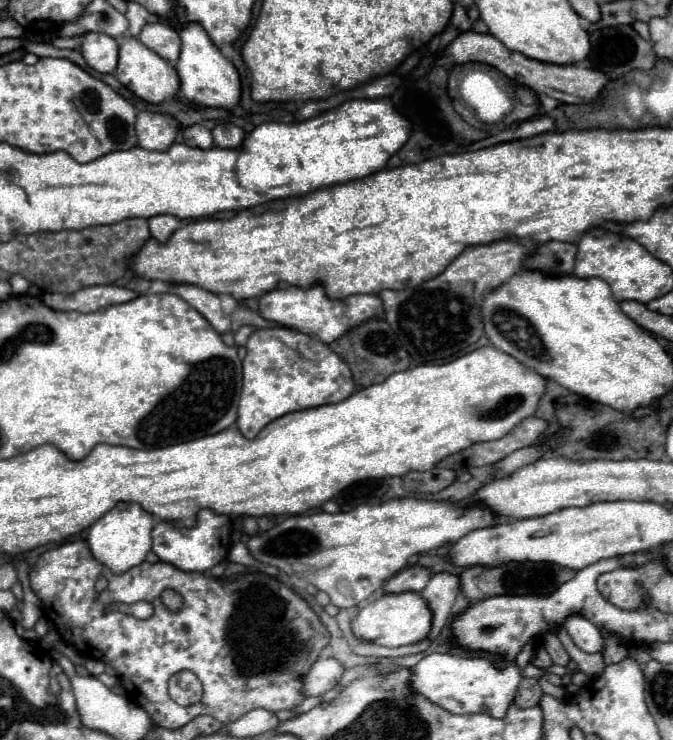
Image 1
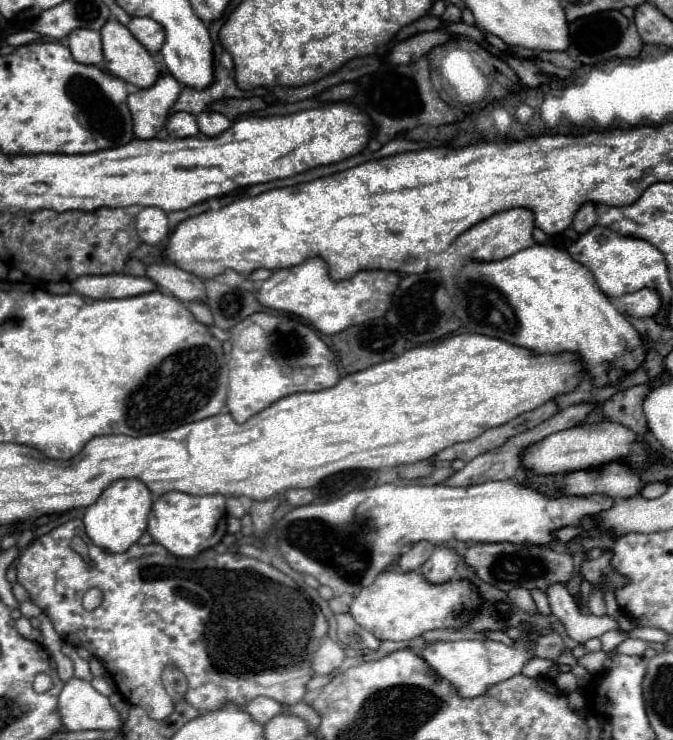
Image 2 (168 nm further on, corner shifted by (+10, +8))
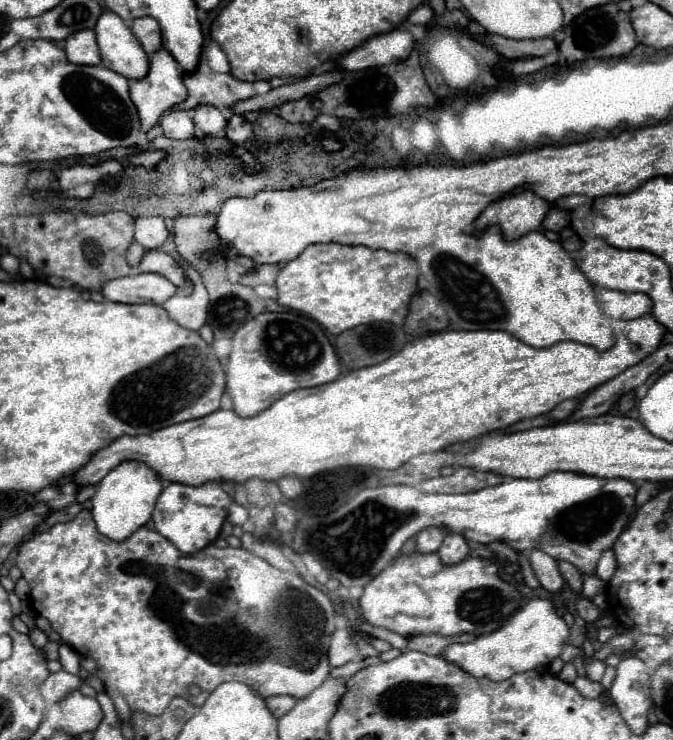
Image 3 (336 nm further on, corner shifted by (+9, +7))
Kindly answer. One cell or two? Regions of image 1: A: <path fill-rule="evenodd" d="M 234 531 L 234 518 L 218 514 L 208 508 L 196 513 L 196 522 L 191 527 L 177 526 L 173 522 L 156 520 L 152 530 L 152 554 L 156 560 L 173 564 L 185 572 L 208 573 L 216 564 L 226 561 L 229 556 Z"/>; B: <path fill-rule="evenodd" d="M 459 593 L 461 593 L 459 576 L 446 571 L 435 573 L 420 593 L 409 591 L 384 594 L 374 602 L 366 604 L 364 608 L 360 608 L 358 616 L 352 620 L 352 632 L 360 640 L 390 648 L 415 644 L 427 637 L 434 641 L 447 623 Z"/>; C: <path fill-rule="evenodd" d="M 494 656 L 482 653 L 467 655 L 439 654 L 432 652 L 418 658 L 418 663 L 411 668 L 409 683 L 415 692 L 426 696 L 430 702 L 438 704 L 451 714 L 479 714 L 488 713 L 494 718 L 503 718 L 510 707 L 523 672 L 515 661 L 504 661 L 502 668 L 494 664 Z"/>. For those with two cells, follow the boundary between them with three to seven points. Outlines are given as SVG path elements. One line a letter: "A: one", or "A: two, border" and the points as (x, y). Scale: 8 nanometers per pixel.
A: one
B: two, border (420, 593), (432, 612), (431, 629), (428, 632), (428, 636)
C: one

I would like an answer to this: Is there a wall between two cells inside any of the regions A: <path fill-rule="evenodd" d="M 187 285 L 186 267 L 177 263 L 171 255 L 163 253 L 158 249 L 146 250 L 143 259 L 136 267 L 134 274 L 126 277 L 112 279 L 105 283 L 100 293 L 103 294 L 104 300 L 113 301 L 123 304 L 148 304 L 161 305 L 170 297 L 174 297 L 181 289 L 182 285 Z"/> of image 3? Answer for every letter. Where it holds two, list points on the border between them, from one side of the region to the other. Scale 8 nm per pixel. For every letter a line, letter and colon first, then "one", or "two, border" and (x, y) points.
A: two, border (135, 271), (158, 272), (180, 289)

